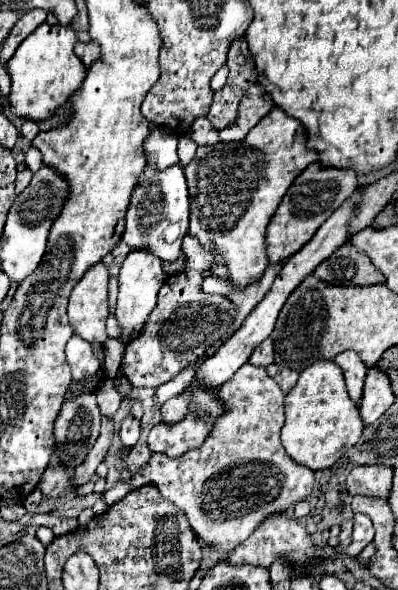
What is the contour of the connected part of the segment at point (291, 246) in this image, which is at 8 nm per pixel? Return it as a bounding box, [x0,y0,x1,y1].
[266,164,358,264]

